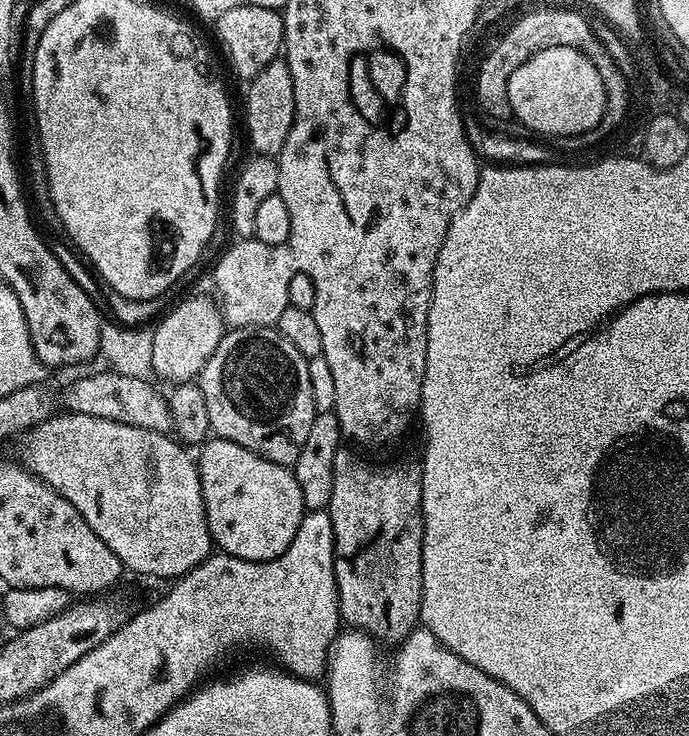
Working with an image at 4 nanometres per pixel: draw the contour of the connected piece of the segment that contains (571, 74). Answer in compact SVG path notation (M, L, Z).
M554 46L534 54L514 74L510 74L512 116L520 119L532 132L559 138L588 133L598 126L606 106L600 71L577 49Z

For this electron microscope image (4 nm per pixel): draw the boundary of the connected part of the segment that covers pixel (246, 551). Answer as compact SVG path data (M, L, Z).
M219 438L209 439L199 452L202 498L213 545L223 555L243 560L281 556L294 542L306 511L295 471Z

